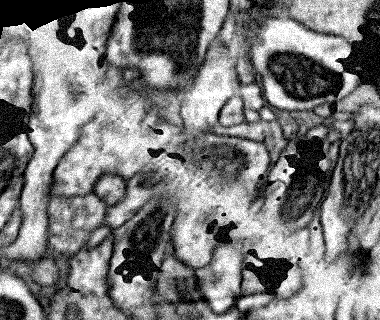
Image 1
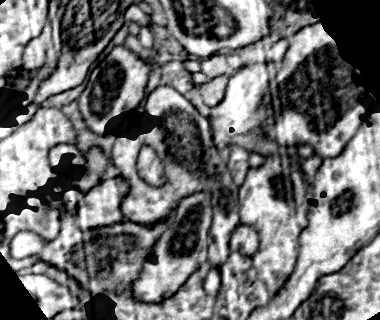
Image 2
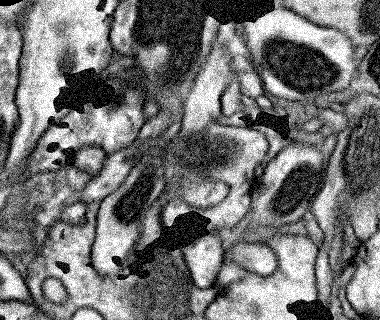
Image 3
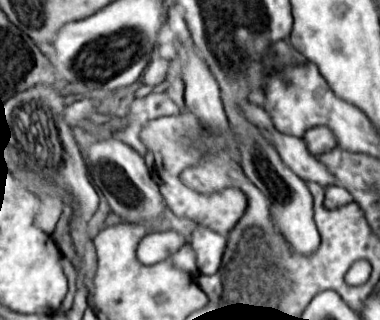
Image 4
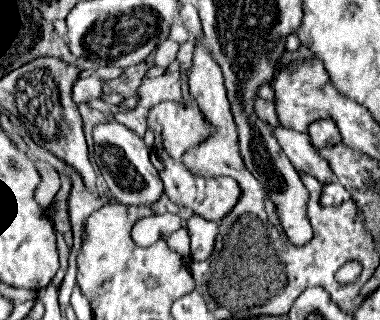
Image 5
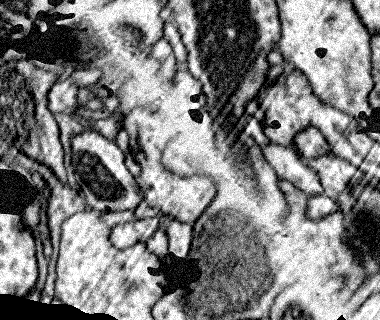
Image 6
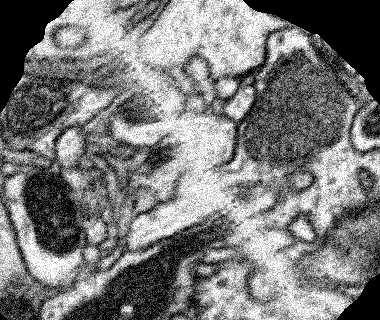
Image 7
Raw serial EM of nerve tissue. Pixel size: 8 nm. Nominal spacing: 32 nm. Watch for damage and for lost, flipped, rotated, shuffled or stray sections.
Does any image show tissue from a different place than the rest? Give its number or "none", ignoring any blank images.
none

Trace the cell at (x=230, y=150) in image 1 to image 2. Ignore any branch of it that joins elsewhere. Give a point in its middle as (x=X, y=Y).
(x=181, y=136)

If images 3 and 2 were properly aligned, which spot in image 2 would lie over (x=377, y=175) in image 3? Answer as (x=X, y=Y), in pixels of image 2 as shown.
(x=69, y=16)

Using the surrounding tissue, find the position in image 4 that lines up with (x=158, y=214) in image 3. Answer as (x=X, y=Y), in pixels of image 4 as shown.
(x=251, y=199)

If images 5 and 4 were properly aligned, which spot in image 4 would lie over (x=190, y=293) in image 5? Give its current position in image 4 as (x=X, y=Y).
(x=201, y=306)

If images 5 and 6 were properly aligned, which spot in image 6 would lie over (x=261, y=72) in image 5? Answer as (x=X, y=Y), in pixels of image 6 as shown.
(x=242, y=86)

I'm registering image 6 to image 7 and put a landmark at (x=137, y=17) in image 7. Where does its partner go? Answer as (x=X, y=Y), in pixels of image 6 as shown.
(x=46, y=233)

